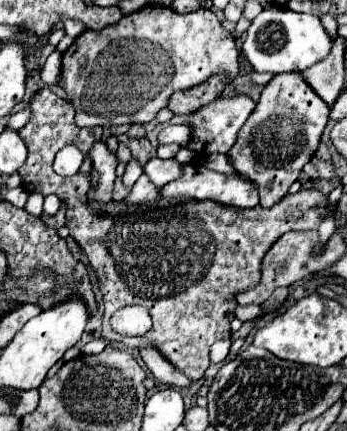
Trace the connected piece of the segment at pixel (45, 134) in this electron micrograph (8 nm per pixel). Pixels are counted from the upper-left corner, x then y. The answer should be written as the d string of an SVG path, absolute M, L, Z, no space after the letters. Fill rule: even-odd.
M44 88L34 94L30 100L32 116L26 122L24 128L18 130L20 138L24 140L28 148L26 162L18 168L18 174L22 176L24 190L26 192L40 192L42 196L56 194L66 204L66 226L70 230L70 236L80 244L80 248L86 252L100 284L100 292L104 296L104 318L102 318L102 338L108 342L122 342L126 346L136 348L142 344L142 340L154 340L162 352L166 352L166 358L182 370L192 382L198 382L206 368L210 366L208 352L210 346L218 340L230 338L230 320L234 318L234 292L242 292L246 288L254 288L258 284L260 276L260 264L262 254L266 254L266 248L278 240L278 236L290 232L290 230L304 230L304 228L318 228L320 222L328 216L328 198L322 196L316 188L312 192L296 192L290 196L284 196L278 204L272 208L254 206L246 212L238 208L226 208L222 204L214 204L212 200L190 200L184 204L176 204L174 208L158 208L158 210L146 210L146 212L122 212L116 216L110 214L98 214L90 210L88 206L88 190L92 186L92 164L86 158L80 166L78 174L72 178L62 178L52 170L52 162L58 150L62 150L68 144L78 146L82 152L90 150L90 144L94 140L102 138L102 126L92 128L78 128L74 124L74 106L68 100L58 98L52 90ZM124 306L146 306L152 316L152 334L146 336L120 336L112 332L110 328L110 316L124 308Z

